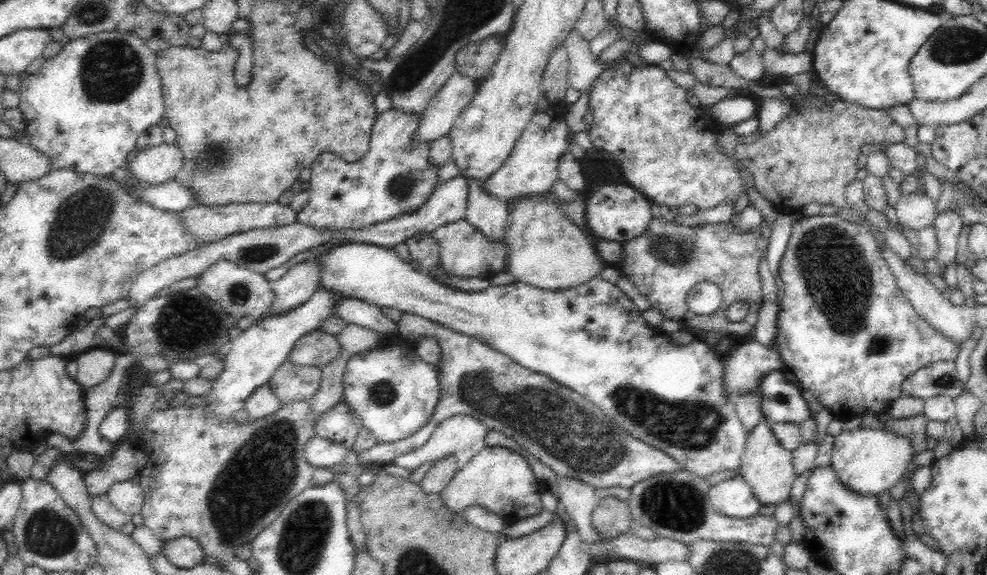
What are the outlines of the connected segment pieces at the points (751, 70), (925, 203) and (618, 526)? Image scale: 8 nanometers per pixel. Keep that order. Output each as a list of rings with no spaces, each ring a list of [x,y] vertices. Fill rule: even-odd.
[[[758,35],[752,39],[752,48],[740,54],[736,53],[728,65],[738,76],[746,80],[760,80],[766,74],[761,57],[765,48],[764,39]]]
[[[912,193],[902,195],[894,204],[899,224],[906,228],[920,230],[930,226],[935,221],[936,202],[926,194]]]
[[[607,496],[597,500],[591,519],[594,530],[603,538],[611,539],[628,531],[633,518],[626,502]]]

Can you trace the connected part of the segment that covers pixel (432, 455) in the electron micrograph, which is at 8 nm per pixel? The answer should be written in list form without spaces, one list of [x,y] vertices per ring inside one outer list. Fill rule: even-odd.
[[[468,414],[450,416],[447,420],[438,423],[432,436],[426,441],[424,446],[421,446],[412,452],[408,452],[408,454],[397,456],[392,463],[400,468],[413,472],[426,461],[436,462],[437,460],[454,454],[456,456],[456,461],[458,462],[458,470],[461,470],[466,466],[466,463],[470,458],[484,449],[484,439],[489,431],[490,430],[488,430],[488,427],[486,427],[484,423],[480,423],[479,420]]]

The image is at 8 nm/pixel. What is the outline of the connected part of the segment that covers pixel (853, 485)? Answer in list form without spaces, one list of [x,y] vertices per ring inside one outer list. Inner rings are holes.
[[[858,426],[833,438],[830,465],[846,488],[860,496],[877,497],[903,478],[914,454],[909,438],[884,429]]]

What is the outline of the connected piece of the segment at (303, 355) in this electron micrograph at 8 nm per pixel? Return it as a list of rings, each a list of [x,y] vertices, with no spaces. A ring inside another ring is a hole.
[[[316,329],[306,336],[300,337],[288,360],[299,366],[316,366],[322,368],[336,360],[340,355],[340,342],[336,336]]]

